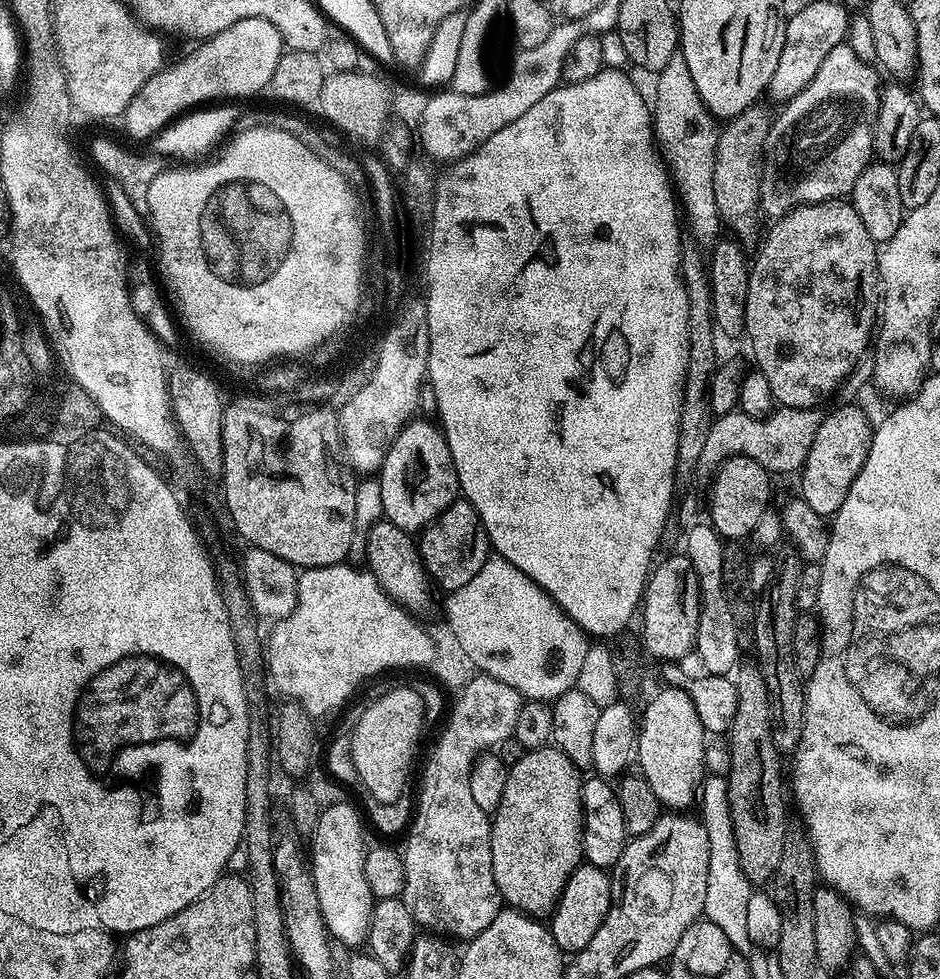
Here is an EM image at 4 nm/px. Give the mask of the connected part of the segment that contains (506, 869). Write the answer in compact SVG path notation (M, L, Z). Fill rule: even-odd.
M555 746L525 751L521 760L510 765L506 790L502 790L502 802L498 802L498 810L490 820L494 882L500 891L501 901L509 909L533 918L547 917L560 901L570 874L580 867L584 855L584 803L580 797L581 783L581 769Z

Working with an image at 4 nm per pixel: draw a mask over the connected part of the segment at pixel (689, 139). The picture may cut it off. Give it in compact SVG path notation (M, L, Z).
M673 55L655 77L655 80L654 135L662 149L662 155L678 197L678 204L682 209L683 219L686 221L687 235L689 232L693 236L689 237L697 245L707 244L707 246L712 246L716 244L721 235L719 232L722 232L718 202L714 202L714 154L720 137L717 117L712 115L712 111L706 106L706 102L702 102L702 98L698 94L698 86L694 86L694 78L690 78L690 66L686 66L683 56Z

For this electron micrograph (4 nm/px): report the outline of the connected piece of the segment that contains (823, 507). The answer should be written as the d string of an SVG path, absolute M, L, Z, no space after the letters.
M852 402L844 403L848 404L825 415L818 434L814 434L814 446L810 446L810 454L806 454L806 462L798 473L799 495L814 514L825 518L835 516L842 502L846 502L846 494L850 494L850 486L854 486L854 478L858 478L872 445L873 421L868 421L867 414Z

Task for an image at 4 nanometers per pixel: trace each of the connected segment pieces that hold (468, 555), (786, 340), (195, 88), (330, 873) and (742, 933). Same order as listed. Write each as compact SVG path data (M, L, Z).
M458 498L436 521L423 529L418 536L420 561L428 572L428 579L445 593L466 586L478 570L488 561L490 545L488 535L469 500Z
M837 198L823 200L817 204L800 204L791 208L784 216L775 221L772 229L767 229L755 249L756 261L751 261L749 272L749 290L746 293L745 324L743 331L748 332L748 340L752 343L752 356L756 359L755 367L770 382L770 390L774 394L776 404L785 408L814 408L823 405L823 400L832 391L839 389L848 375L856 369L856 364L869 351L874 340L874 329L878 324L878 309L882 304L880 286L880 261L878 244L870 238L862 218L858 218L858 210L847 199Z
M242 18L193 48L196 49L181 60L165 63L141 86L140 92L134 94L122 117L130 139L151 141L177 116L209 102L237 102L243 96L263 93L274 74L274 66L278 66L286 51L284 39L262 18Z
M332 804L329 808L327 805L321 811L316 833L310 839L310 846L312 846L310 871L314 886L318 890L318 906L322 910L324 924L328 927L329 937L337 945L340 943L352 948L348 950L359 949L356 947L359 944L361 947L367 941L374 903L374 897L370 886L366 883L364 873L365 825L362 823L357 805L353 804Z
M709 775L702 785L702 795L698 800L699 819L702 821L706 834L710 838L710 862L706 874L706 902L703 915L730 942L737 952L745 954L753 951L753 944L746 930L746 906L754 891L754 885L742 874L742 866L738 862L738 846L734 842L734 826L730 818L730 798L728 797L728 781L723 775Z

